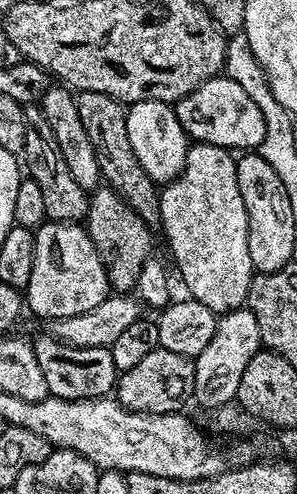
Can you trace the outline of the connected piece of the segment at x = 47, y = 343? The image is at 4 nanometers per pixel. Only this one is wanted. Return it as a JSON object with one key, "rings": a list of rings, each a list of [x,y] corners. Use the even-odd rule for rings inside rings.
{"rings":[[[52,334],[34,339],[32,345],[35,358],[39,358],[39,368],[43,371],[50,397],[71,400],[97,399],[114,391],[119,373],[109,348],[71,346]]]}

